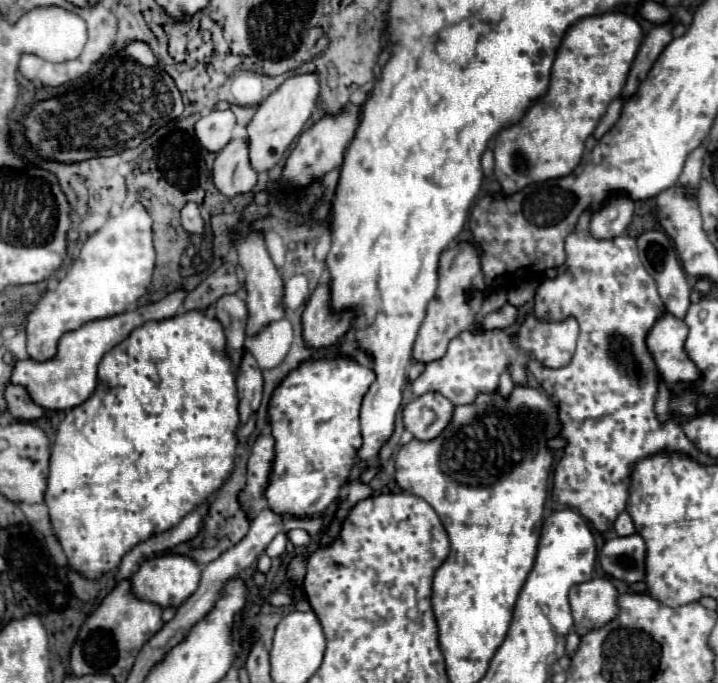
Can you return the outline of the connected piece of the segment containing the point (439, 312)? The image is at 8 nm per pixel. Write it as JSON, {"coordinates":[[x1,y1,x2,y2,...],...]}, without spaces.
{"coordinates":[[458,243,456,247,446,249,440,259,440,283,434,299,428,303,428,313,418,331,412,357,424,363,436,361,446,353,450,339,462,331,474,329,474,317,486,299,484,291,488,291,488,285,482,275,480,253,476,247,472,243]]}

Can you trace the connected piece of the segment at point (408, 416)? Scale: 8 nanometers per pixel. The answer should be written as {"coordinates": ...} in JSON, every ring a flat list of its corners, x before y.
{"coordinates":[[426,393,404,407,404,425,416,439,430,441,450,423,452,413,454,405,450,399,438,393]]}

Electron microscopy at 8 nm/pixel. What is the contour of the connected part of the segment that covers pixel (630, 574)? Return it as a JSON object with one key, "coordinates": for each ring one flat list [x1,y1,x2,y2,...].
{"coordinates":[[638,533,606,541,598,559,600,567,614,579,638,583,646,577,646,545]]}

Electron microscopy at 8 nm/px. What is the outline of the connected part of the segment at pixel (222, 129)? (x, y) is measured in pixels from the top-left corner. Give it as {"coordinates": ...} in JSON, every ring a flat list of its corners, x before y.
{"coordinates":[[230,109,212,111,206,117,200,117,200,121,194,125,194,133,204,149,208,149,210,153,218,153,230,143,234,127,236,117]]}

